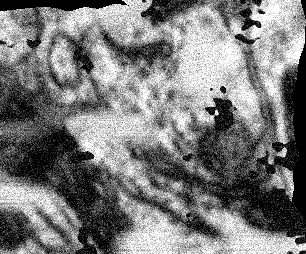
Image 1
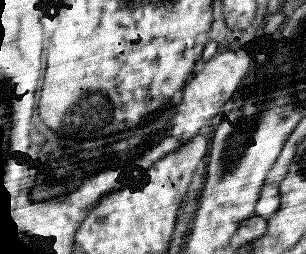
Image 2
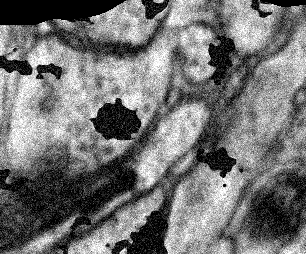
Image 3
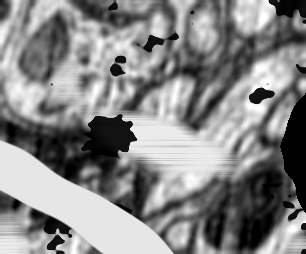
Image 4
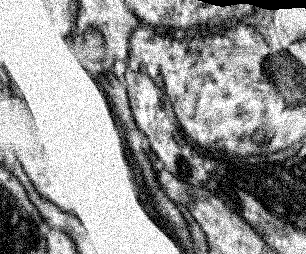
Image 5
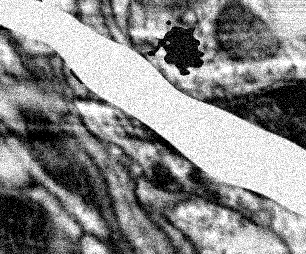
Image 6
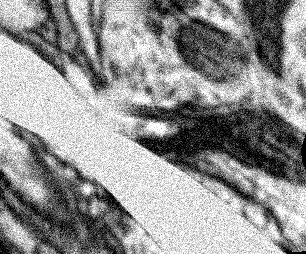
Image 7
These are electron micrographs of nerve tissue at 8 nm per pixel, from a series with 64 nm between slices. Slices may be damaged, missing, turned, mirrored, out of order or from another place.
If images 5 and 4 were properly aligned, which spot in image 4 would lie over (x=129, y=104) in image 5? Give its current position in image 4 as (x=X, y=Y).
(x=186, y=114)

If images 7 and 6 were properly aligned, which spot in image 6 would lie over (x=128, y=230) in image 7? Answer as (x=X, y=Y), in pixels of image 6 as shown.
(x=180, y=207)

